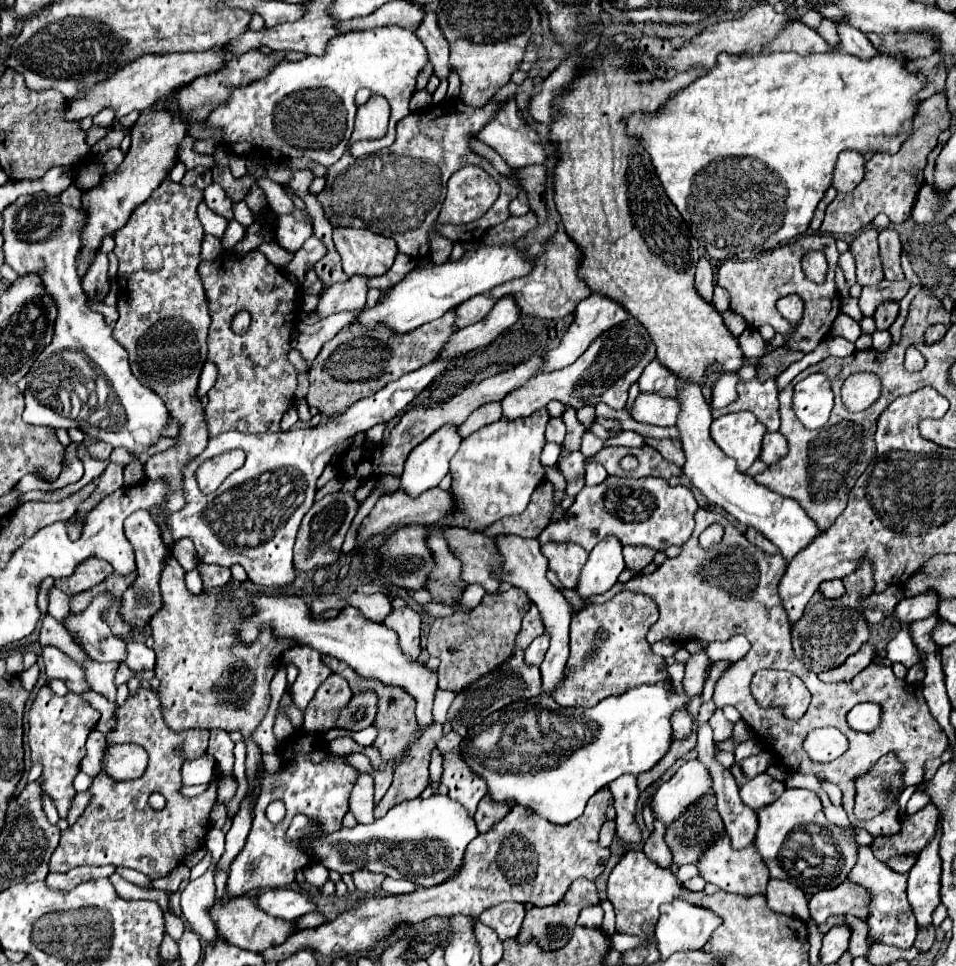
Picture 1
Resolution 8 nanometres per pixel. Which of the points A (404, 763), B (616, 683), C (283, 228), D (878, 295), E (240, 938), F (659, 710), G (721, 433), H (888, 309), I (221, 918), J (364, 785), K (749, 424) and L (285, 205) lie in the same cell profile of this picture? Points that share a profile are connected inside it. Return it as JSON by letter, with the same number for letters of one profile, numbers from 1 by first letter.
{"A":1,"B":2,"C":3,"D":4,"E":5,"F":6,"G":7,"H":8,"I":5,"J":9,"K":7,"L":10}

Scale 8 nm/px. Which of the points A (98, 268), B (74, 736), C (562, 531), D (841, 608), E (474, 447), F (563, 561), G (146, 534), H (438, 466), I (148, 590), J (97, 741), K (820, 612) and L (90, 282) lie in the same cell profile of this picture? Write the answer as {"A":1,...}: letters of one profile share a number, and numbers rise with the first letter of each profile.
{"A":1,"B":2,"C":3,"D":4,"E":5,"F":6,"G":7,"H":8,"I":7,"J":9,"K":4,"L":1}

